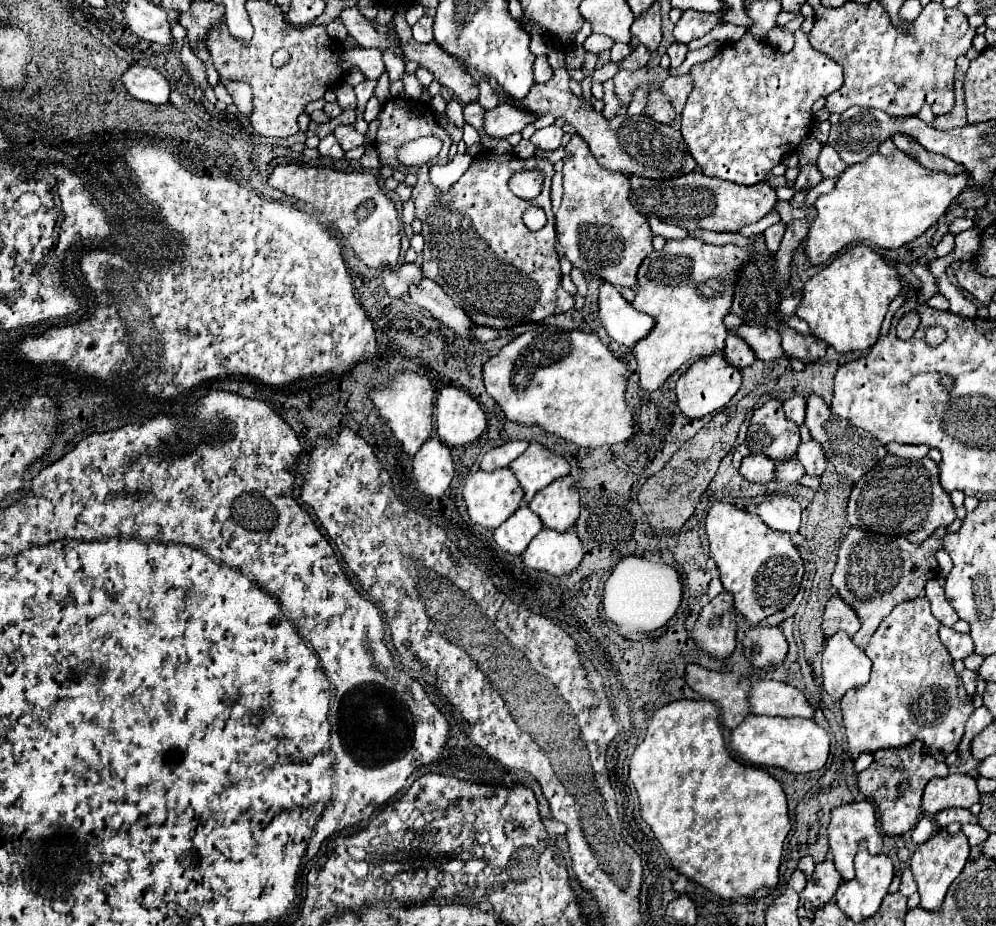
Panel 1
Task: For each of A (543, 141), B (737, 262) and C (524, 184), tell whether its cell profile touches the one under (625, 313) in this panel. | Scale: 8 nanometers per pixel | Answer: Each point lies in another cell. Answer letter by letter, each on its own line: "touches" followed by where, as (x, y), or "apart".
A: apart
B: touches (647, 314)
C: apart

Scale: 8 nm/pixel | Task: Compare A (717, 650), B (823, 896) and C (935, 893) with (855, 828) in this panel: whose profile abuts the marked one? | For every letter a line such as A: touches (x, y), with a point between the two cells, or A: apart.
A: apart
B: touches (837, 870)
C: apart

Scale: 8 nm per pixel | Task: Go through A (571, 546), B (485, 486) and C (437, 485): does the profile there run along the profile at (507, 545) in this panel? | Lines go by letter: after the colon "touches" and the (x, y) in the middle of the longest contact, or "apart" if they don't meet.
A: touches (531, 540)
B: touches (509, 516)
C: apart

